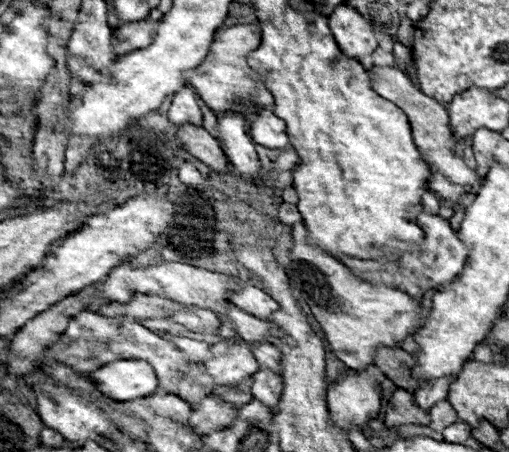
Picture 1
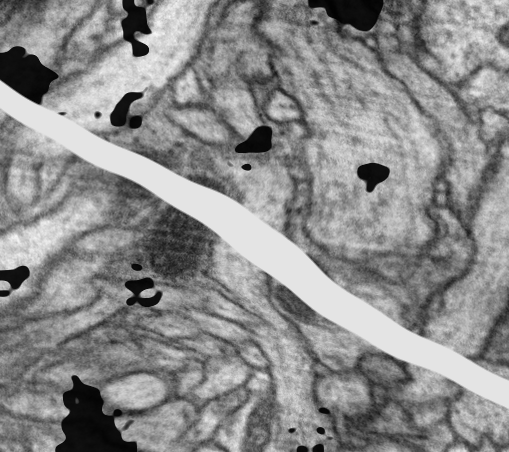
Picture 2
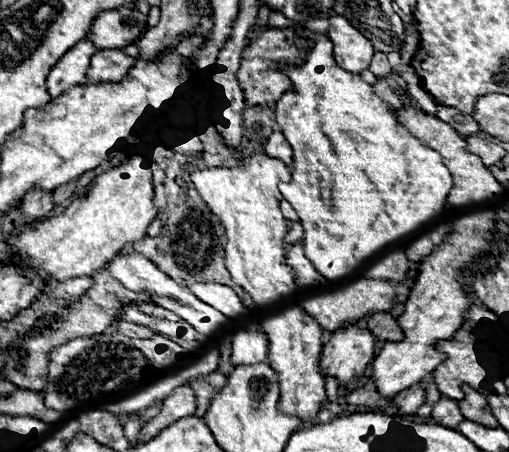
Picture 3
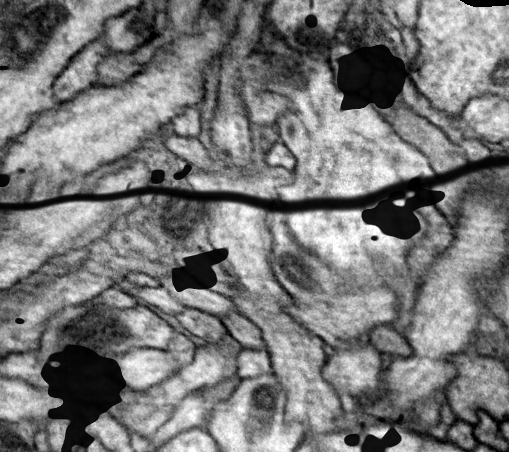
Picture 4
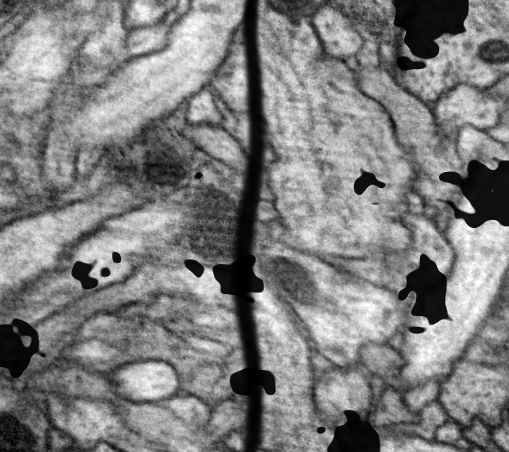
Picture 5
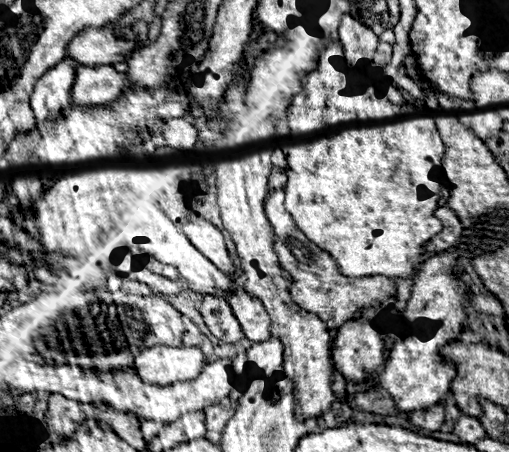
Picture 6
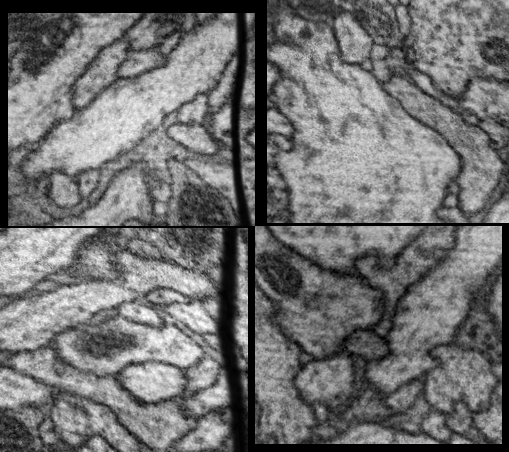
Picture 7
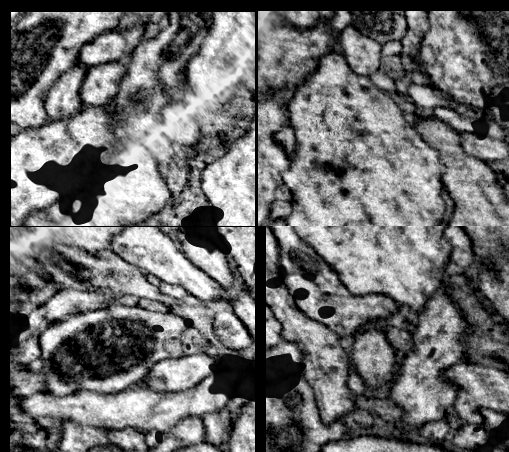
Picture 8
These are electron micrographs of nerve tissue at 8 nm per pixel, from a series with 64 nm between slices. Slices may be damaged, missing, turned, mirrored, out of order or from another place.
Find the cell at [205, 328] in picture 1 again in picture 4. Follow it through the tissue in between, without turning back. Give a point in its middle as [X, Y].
[159, 297]

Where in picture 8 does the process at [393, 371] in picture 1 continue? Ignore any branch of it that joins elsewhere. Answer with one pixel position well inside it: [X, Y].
[401, 340]

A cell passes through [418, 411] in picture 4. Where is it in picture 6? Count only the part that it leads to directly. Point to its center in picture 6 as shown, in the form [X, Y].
[430, 420]

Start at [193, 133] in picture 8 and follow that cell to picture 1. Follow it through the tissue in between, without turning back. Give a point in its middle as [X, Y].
[195, 139]

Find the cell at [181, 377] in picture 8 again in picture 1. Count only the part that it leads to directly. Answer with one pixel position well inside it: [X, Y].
[122, 381]

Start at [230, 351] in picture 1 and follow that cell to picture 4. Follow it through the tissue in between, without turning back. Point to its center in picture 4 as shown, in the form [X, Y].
[212, 365]

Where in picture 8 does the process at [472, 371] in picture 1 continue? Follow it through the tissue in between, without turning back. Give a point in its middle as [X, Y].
[478, 387]

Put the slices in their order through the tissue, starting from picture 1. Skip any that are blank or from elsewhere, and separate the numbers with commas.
1, 5, 2, 7, 4, 3, 6, 8

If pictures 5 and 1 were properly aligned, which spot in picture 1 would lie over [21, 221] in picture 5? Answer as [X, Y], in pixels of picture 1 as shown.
[11, 220]

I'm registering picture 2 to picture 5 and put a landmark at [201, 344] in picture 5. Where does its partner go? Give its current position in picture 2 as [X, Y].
[177, 353]

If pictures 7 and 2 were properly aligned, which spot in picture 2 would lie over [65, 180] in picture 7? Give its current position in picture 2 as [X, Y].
[21, 174]

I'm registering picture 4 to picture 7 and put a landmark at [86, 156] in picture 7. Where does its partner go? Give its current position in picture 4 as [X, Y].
[75, 154]

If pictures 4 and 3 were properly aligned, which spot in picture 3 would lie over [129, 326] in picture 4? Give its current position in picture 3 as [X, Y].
[146, 356]

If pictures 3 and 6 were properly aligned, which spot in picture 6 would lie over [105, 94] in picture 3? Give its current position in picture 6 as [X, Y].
[98, 111]

